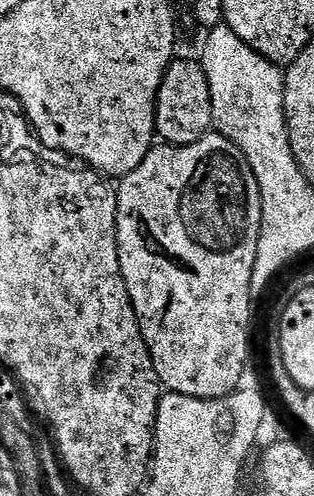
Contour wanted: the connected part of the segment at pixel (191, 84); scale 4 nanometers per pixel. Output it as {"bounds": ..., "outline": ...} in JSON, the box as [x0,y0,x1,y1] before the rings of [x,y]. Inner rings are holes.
{"bounds":[156,56,214,145],"outline":[[[181,56],[171,61],[158,90],[156,109],[160,111],[156,133],[164,143],[193,145],[210,133],[214,127],[212,94],[209,92],[208,76],[198,59],[189,60]]]}

